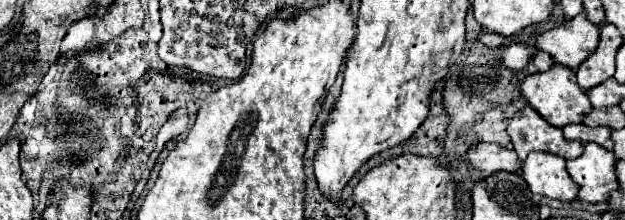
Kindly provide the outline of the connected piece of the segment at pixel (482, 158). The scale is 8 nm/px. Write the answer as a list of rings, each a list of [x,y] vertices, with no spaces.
[[[479,143],[467,151],[467,163],[477,171],[519,171],[521,163],[515,151],[507,151],[495,143]]]

